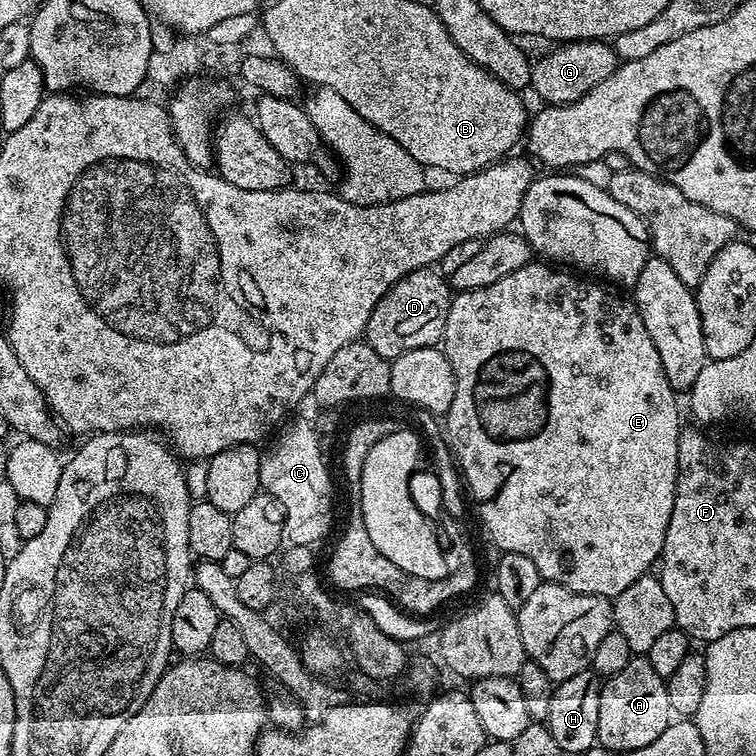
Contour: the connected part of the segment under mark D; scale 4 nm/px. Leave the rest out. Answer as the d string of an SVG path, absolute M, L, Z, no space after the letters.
M419 268L402 278L374 306L370 322L364 327L366 342L382 358L397 360L406 350L418 350L439 345L444 339L446 314L452 305L453 289L439 271Z

